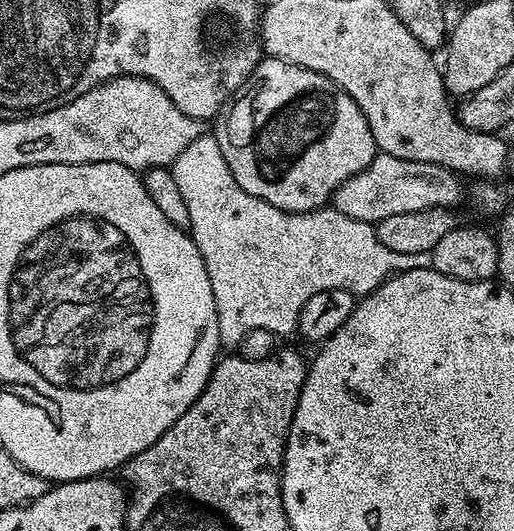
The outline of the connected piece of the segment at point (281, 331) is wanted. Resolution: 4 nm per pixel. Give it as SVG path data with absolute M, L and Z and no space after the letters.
M204 134L189 142L181 154L170 164L173 179L181 190L181 198L185 201L185 207L189 209L189 222L191 223L189 235L191 241L201 250L201 258L205 262L205 270L209 270L209 286L213 286L213 302L217 306L217 326L219 327L219 342L224 349L235 350L239 343L250 332L272 332L275 336L295 336L299 327L299 315L301 306L313 298L313 294L321 294L321 290L349 290L356 298L368 296L377 286L381 286L390 276L405 270L417 270L418 268L430 268L430 252L421 254L397 254L397 250L389 250L377 238L374 224L366 224L357 218L349 218L349 214L341 214L333 206L317 208L313 212L286 212L253 194L245 194L241 186L237 186L237 178L233 178L233 170L229 170L229 162L225 162L225 154L221 154L221 146L213 134Z

